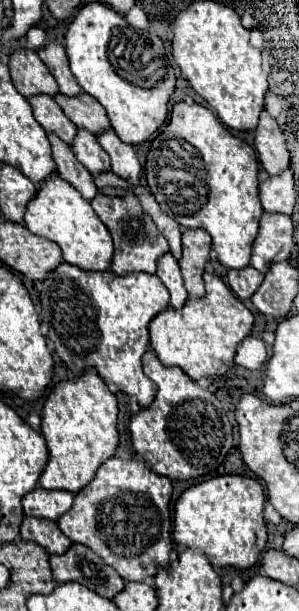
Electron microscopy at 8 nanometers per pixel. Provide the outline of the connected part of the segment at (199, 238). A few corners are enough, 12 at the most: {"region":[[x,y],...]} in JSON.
{"region":[[203,229],[183,231],[179,267],[191,297],[205,295],[203,271],[211,237]]}

